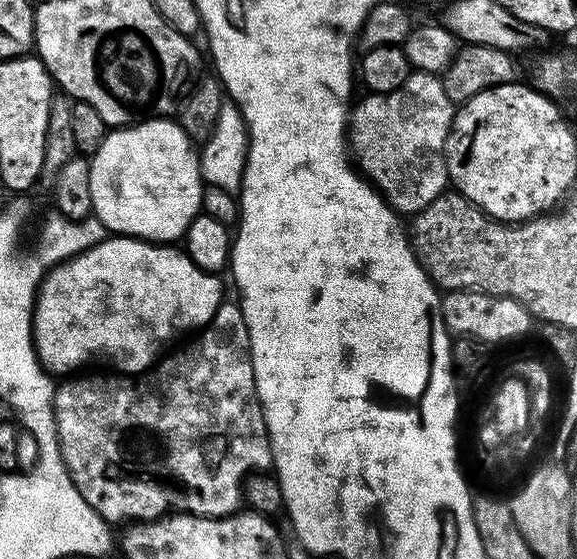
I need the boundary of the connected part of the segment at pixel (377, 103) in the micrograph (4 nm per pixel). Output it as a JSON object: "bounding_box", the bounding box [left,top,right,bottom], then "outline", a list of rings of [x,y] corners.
{"bounding_box":[346,71,454,214],"outline":[[[419,71],[409,72],[406,83],[402,83],[398,91],[374,93],[365,98],[365,101],[355,102],[346,134],[355,168],[371,181],[372,186],[380,192],[380,196],[396,210],[397,214],[421,213],[450,185],[448,168],[444,162],[444,144],[452,126],[454,102],[446,95],[444,82],[437,74]]]}

